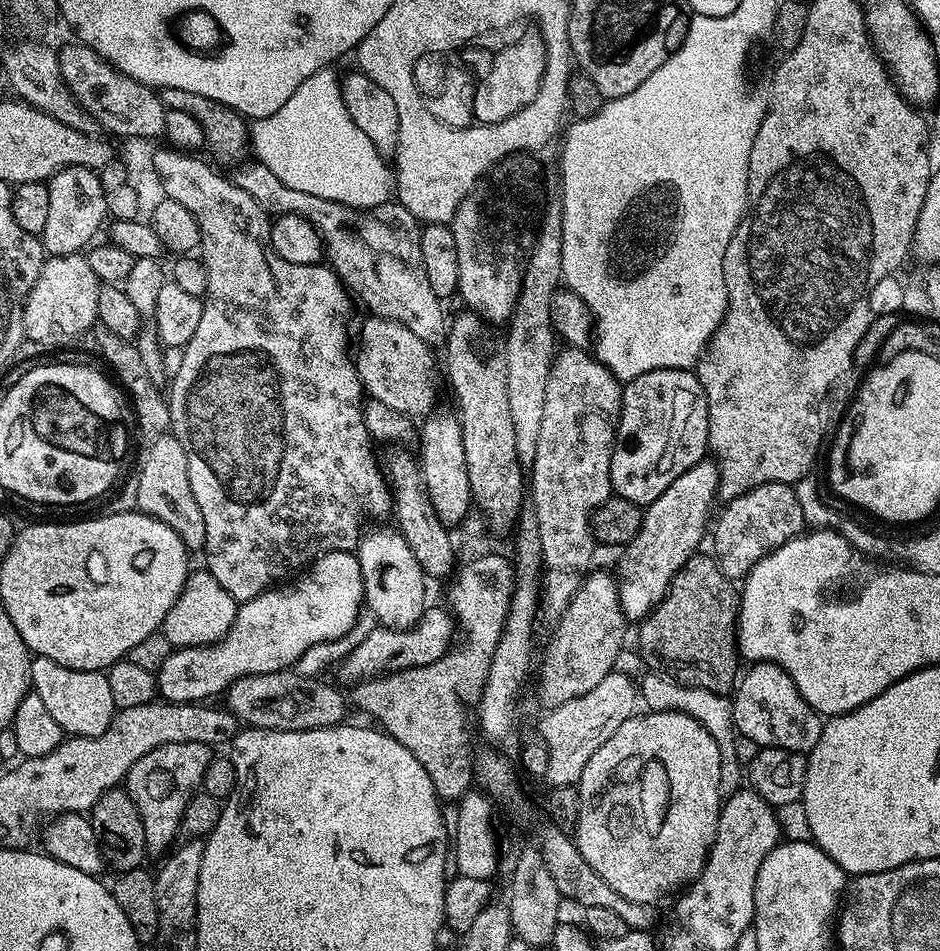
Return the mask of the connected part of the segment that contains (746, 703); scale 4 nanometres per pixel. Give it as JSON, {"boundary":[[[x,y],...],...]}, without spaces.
{"boundary":[[[756,662],[748,673],[739,677],[731,697],[735,731],[752,738],[761,748],[785,748],[809,753],[824,729],[820,713],[808,705],[806,698],[798,694],[794,678],[771,662]]]}

